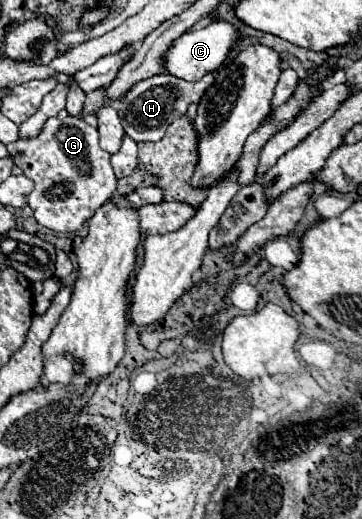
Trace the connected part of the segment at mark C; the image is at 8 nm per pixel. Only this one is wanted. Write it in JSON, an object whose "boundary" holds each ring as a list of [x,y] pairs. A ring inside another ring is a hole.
{"boundary":[[[213,19],[209,25],[187,31],[187,33],[183,33],[183,37],[179,37],[179,41],[175,41],[175,45],[165,55],[165,69],[167,69],[167,73],[171,73],[179,79],[197,81],[205,73],[219,69],[227,61],[231,47],[237,45],[239,41],[241,41],[241,31],[233,23]]]}

